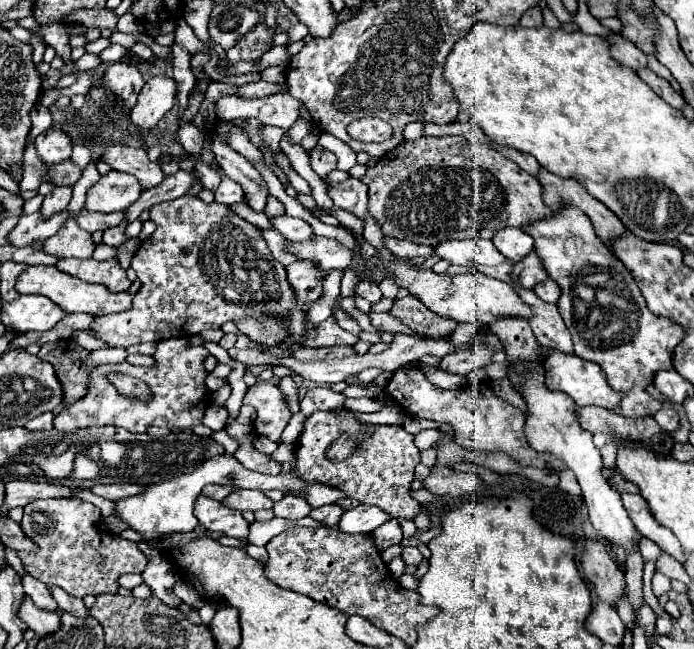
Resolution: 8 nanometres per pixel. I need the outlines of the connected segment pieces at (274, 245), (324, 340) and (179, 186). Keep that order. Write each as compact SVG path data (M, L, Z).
M263 230L263 238L265 238L271 254L275 256L275 260L279 260L283 266L289 266L291 262L297 260L297 258L293 258L293 254L289 254L285 250L285 238L281 234L277 234L277 230Z
M333 316L317 326L317 334L319 336L315 340L303 340L303 344L309 348L323 348L323 346L337 346L337 344L355 344L359 340L359 336L345 332Z
M179 170L177 174L173 176L167 176L165 182L161 182L161 186L155 186L155 188L149 188L141 194L141 198L137 202L133 202L133 206L129 206L125 210L125 214L129 216L129 220L137 220L139 214L143 210L147 210L151 204L155 202L161 202L161 200L175 200L179 196L185 196L189 194L189 190L193 188L197 176L195 176L195 170Z

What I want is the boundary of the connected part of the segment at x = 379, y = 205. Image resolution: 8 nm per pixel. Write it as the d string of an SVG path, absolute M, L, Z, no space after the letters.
M421 136L415 142L401 142L377 166L369 168L369 216L383 228L385 236L409 240L423 246L437 246L447 240L469 238L469 230L499 230L505 226L523 228L537 220L551 218L553 212L543 202L543 186L537 178L521 170L513 160L501 156L497 150L473 144L465 136Z

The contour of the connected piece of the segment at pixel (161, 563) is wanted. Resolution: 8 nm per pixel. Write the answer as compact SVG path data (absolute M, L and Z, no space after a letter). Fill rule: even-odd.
M137 542L137 544L141 546L141 550L145 550L145 556L149 558L149 566L145 566L145 570L141 572L143 582L161 602L165 602L167 606L179 606L181 600L171 592L173 584L179 580L179 574L173 570L171 562L167 562L167 558L155 552L147 542Z

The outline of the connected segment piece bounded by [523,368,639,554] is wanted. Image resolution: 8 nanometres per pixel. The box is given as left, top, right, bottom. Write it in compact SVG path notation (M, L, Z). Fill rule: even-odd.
M535 368L535 370L525 372L523 398L529 406L529 416L527 416L527 422L525 422L525 436L531 444L531 448L535 448L537 452L549 452L549 454L561 458L575 472L579 486L583 490L583 500L585 500L587 510L589 510L589 520L603 540L607 540L615 546L621 546L627 554L637 552L639 546L635 542L635 536L639 532L633 526L627 510L623 508L621 494L615 492L607 484L607 480L601 476L601 468L603 468L601 454L593 444L591 432L581 430L577 414L575 414L575 402L567 394L553 392L545 386L543 368Z

